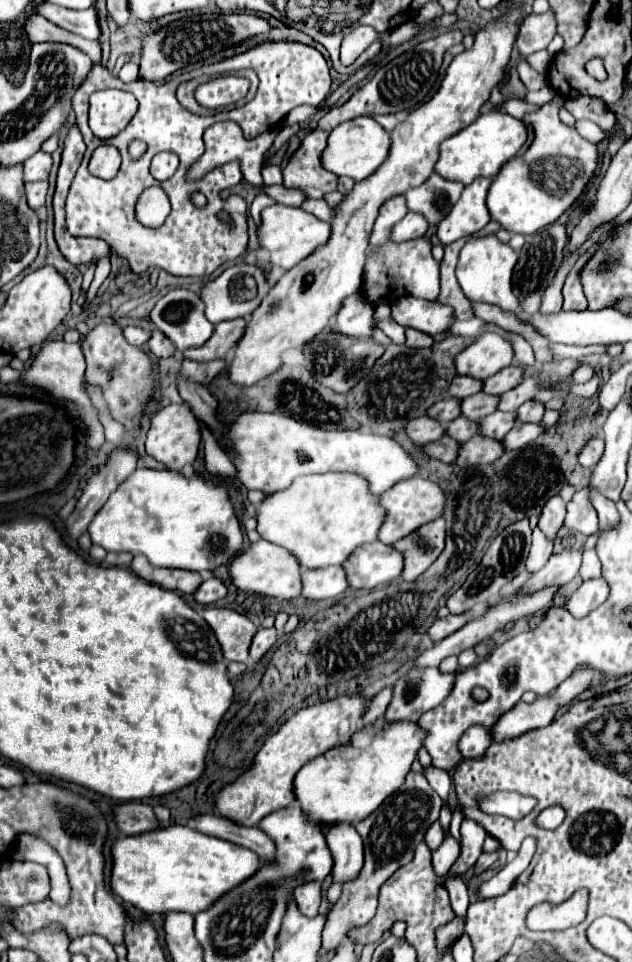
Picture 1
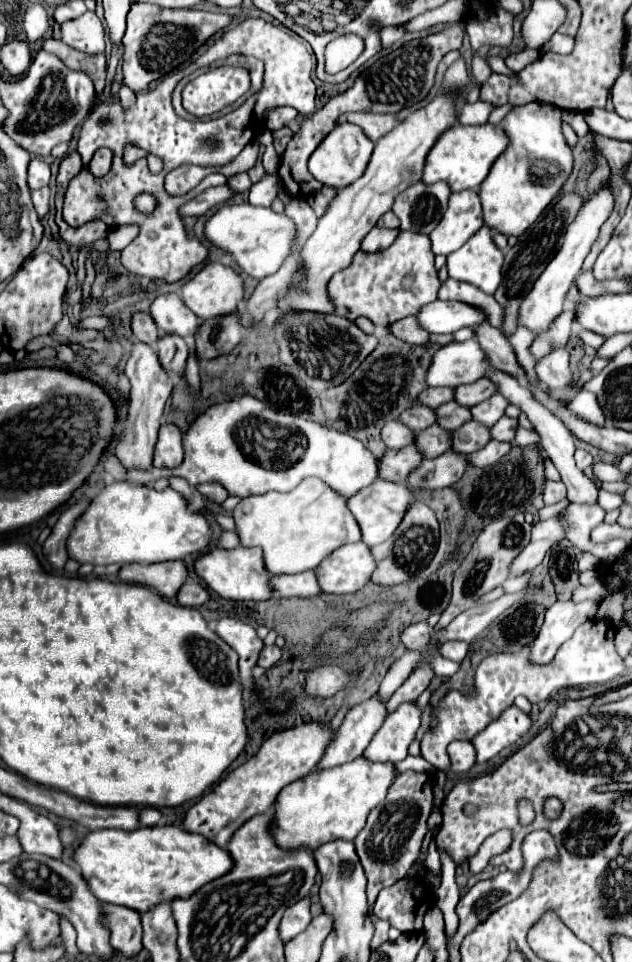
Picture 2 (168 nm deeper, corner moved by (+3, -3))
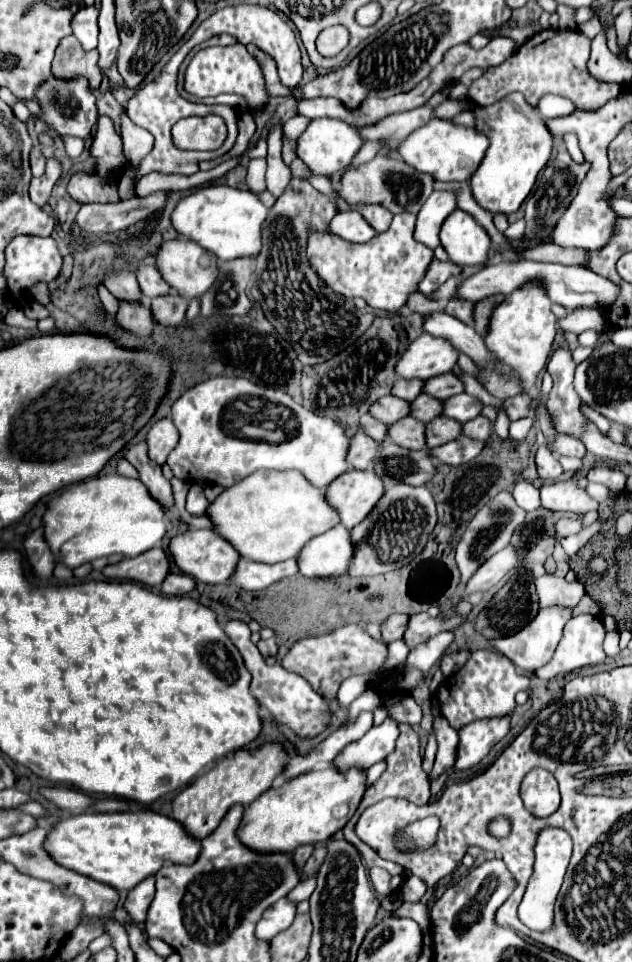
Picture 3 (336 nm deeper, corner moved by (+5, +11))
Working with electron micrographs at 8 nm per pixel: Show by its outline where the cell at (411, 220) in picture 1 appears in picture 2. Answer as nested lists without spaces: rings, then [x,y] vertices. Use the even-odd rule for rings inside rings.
[[[372,228],[372,232],[366,234],[362,240],[362,250],[364,252],[380,252],[386,250],[394,238],[398,236],[398,230],[388,230],[388,228]]]

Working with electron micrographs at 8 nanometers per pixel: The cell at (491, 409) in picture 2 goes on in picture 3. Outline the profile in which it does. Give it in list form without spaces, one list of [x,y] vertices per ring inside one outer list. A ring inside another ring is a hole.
[[[464,392],[464,394],[456,394],[448,400],[444,400],[444,412],[442,414],[448,418],[456,418],[460,422],[468,422],[468,420],[480,416],[482,408],[484,408],[484,404],[478,398]]]

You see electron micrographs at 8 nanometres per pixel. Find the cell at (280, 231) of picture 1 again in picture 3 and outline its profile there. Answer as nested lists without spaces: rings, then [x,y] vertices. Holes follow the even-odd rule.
[[[222,184],[200,188],[188,194],[172,212],[172,226],[184,238],[190,238],[214,252],[220,260],[256,258],[262,248],[262,224],[268,218],[268,208],[248,190]]]

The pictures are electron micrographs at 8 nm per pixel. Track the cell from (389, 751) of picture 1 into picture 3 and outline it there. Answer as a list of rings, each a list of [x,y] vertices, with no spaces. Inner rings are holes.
[[[334,766],[324,770],[312,770],[290,778],[280,788],[266,790],[256,802],[244,810],[244,824],[240,826],[240,838],[246,846],[264,852],[292,854],[302,844],[318,844],[330,840],[340,832],[346,822],[356,814],[362,796],[366,792],[366,770],[350,768],[336,770]]]

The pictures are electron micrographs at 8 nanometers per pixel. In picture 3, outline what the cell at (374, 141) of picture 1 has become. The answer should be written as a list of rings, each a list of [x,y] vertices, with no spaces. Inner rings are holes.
[[[318,118],[318,120],[312,120],[306,132],[296,140],[296,156],[302,162],[306,162],[314,174],[328,176],[350,166],[352,158],[358,154],[364,142],[366,140],[356,126],[350,126],[348,122],[338,118]]]

